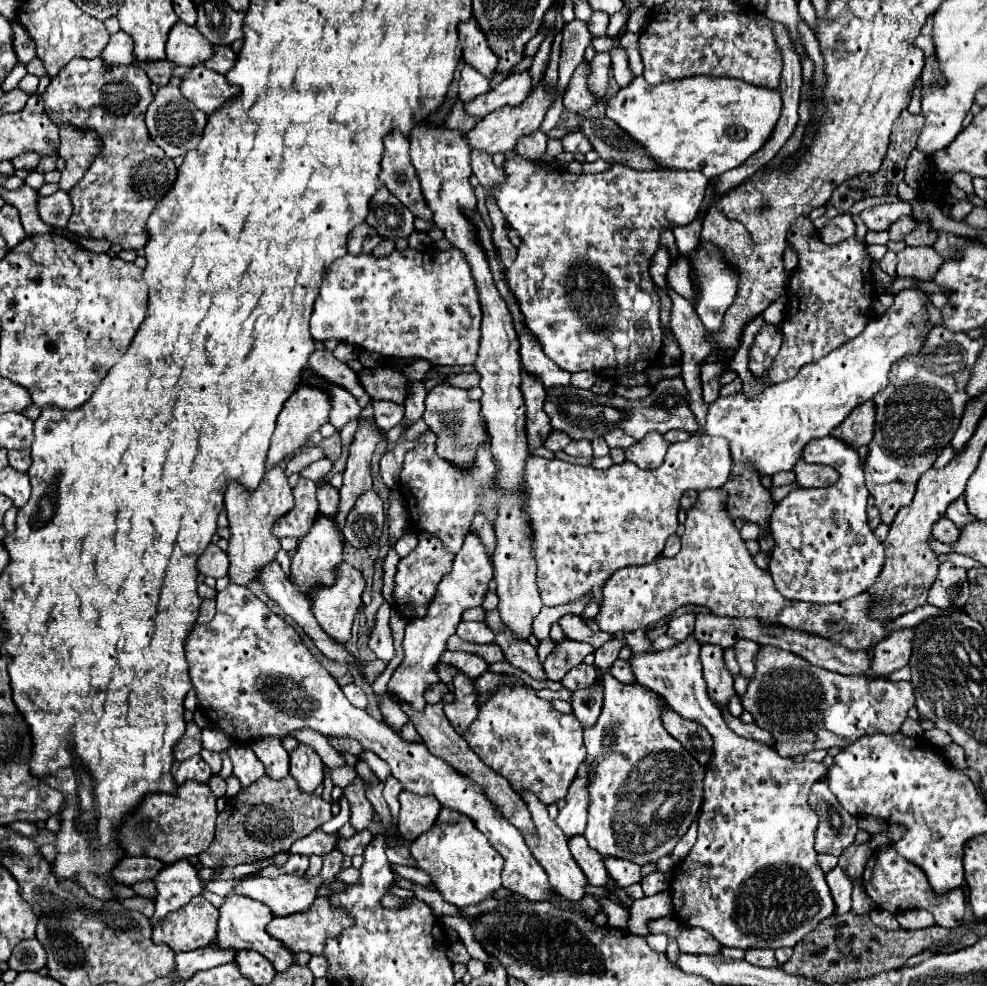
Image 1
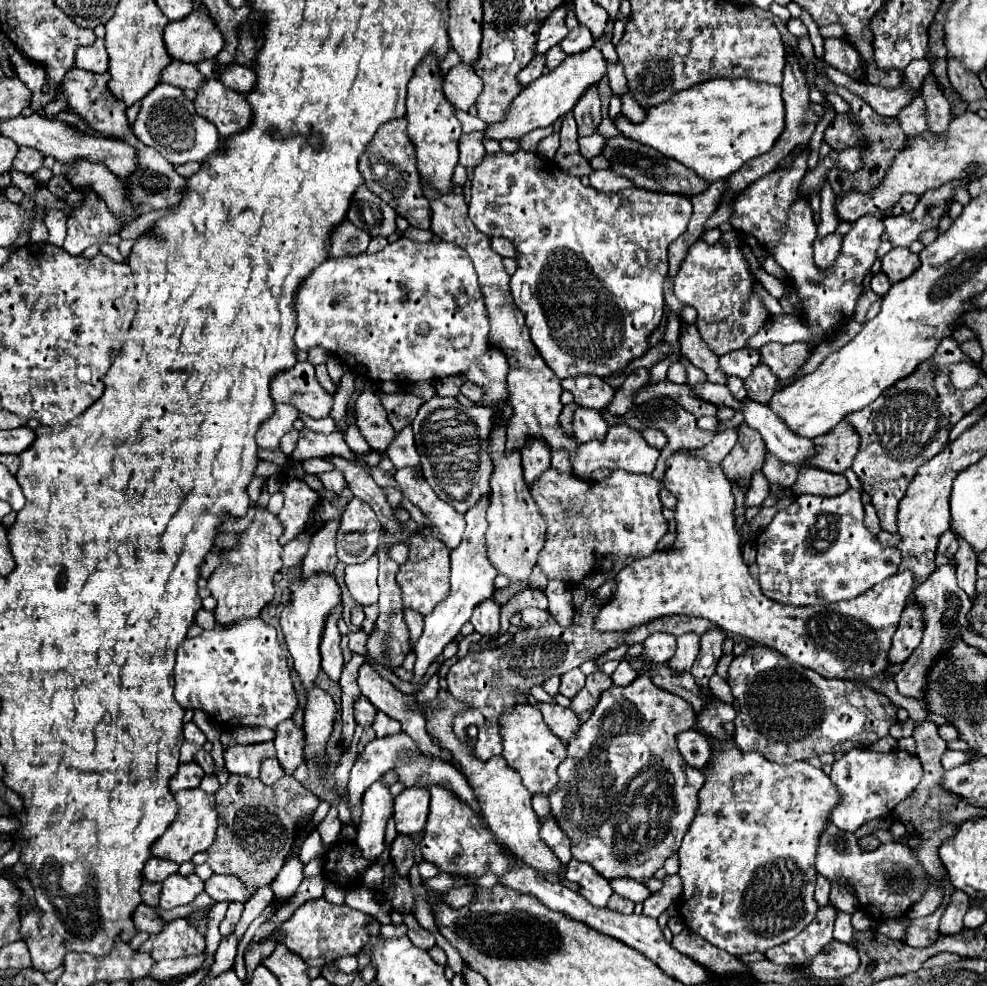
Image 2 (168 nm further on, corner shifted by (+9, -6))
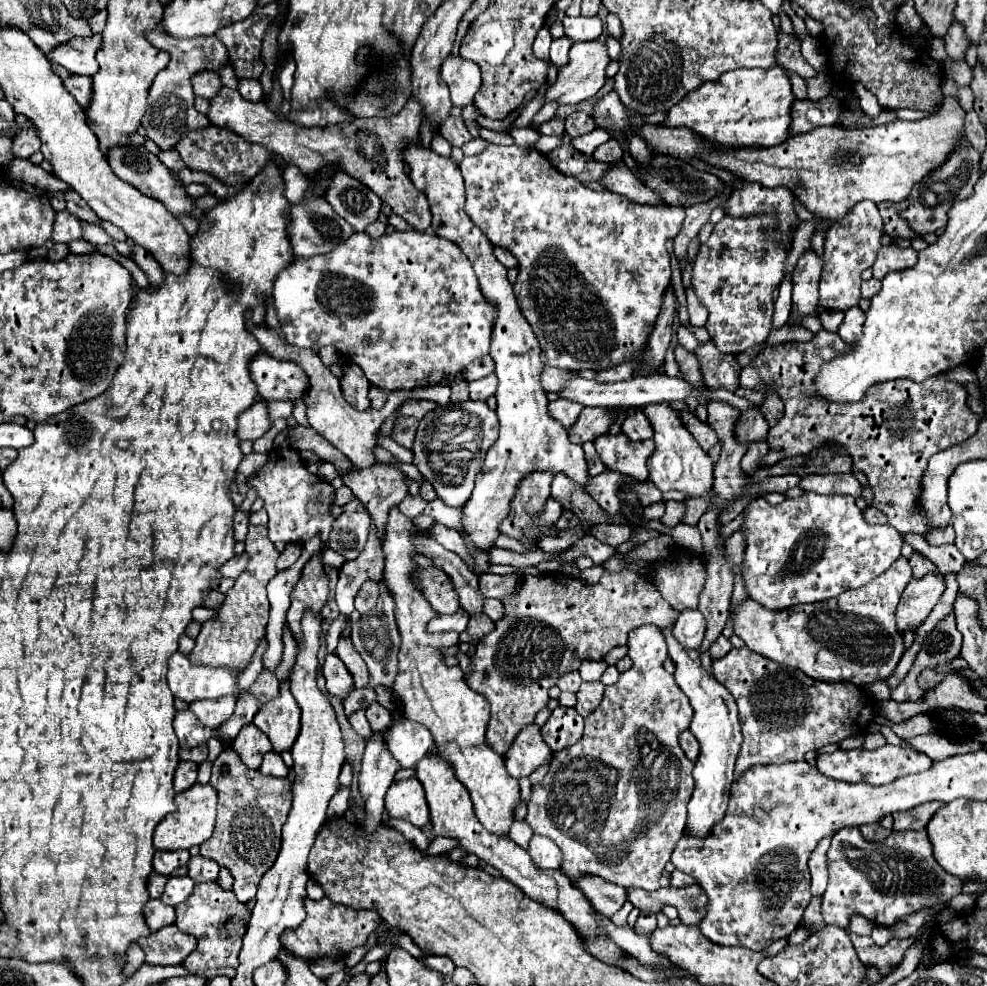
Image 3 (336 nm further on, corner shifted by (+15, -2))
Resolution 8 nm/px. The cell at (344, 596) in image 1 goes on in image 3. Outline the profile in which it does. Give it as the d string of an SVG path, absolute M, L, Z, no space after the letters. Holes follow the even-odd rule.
M327 654L321 670L327 680L327 690L335 694L339 700L353 688L353 678L345 664L341 662L341 658L337 658L337 654Z

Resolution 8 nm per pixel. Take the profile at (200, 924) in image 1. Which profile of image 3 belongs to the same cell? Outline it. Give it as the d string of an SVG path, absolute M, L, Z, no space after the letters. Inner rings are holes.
M165 926L137 942L145 952L147 964L169 964L169 966L181 964L197 946L197 940L193 940L193 936L189 934L183 934L177 926Z

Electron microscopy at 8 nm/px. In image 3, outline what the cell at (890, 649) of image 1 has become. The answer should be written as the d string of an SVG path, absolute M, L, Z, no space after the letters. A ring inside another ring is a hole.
M927 574L919 580L911 580L905 592L901 594L901 602L897 606L897 630L903 634L905 628L911 628L913 632L923 624L923 620L929 616L933 606L939 602L939 596L943 594L945 584L943 576Z

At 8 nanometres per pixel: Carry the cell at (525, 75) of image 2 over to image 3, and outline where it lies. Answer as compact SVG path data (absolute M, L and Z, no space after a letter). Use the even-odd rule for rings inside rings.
M539 30L537 38L535 38L535 44L533 44L533 54L541 60L549 60L549 46L551 46L551 34L549 30Z

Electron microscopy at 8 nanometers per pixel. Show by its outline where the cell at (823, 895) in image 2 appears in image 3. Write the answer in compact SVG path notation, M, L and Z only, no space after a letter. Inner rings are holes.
M813 896L807 910L805 910L805 916L803 916L803 926L807 924L809 928L813 930L819 930L823 924L821 924L821 914L819 914L819 908L821 908L821 896Z

